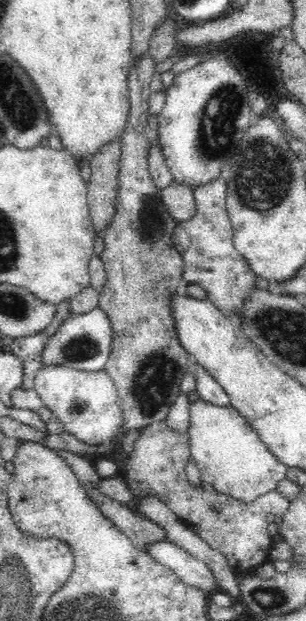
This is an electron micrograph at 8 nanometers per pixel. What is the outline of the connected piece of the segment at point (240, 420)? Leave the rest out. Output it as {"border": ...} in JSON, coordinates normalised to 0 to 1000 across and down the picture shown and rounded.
{"border":[[[680,646],[627,649],[614,704],[621,736],[654,752],[660,775],[686,778],[706,794],[745,797],[791,810],[824,810],[882,791],[908,791],[908,778],[935,771],[941,752],[876,726],[843,697],[817,688],[810,675],[758,652],[712,655]]]}

